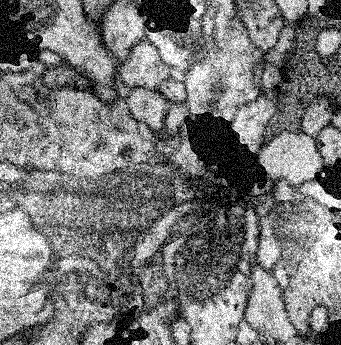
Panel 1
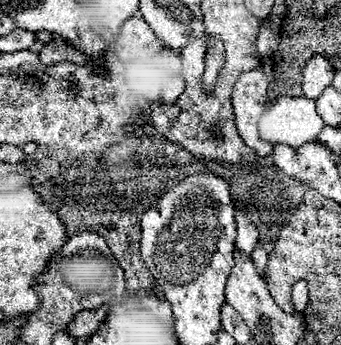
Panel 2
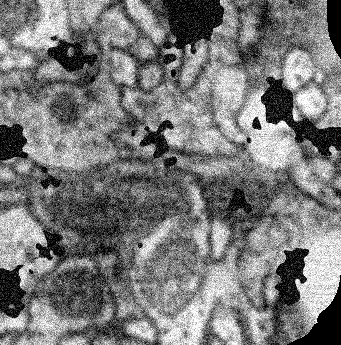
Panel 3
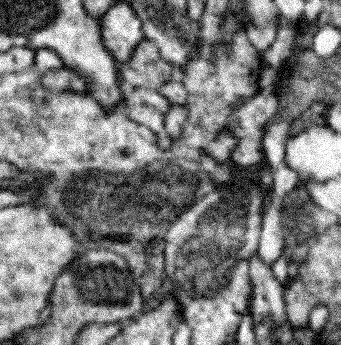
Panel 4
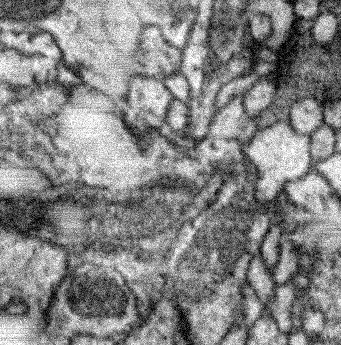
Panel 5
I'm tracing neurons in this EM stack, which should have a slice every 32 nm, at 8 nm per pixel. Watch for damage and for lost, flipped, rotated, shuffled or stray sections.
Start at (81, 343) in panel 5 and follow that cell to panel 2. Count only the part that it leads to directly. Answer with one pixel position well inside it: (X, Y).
(86, 322)

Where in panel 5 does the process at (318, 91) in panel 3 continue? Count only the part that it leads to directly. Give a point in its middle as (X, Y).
(324, 138)

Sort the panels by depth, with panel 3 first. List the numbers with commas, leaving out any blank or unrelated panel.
3, 2, 1, 4, 5

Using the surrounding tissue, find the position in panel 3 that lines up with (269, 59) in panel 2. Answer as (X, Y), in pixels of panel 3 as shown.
(249, 53)

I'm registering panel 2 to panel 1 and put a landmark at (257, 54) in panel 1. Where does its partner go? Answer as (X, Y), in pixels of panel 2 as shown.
(251, 24)

